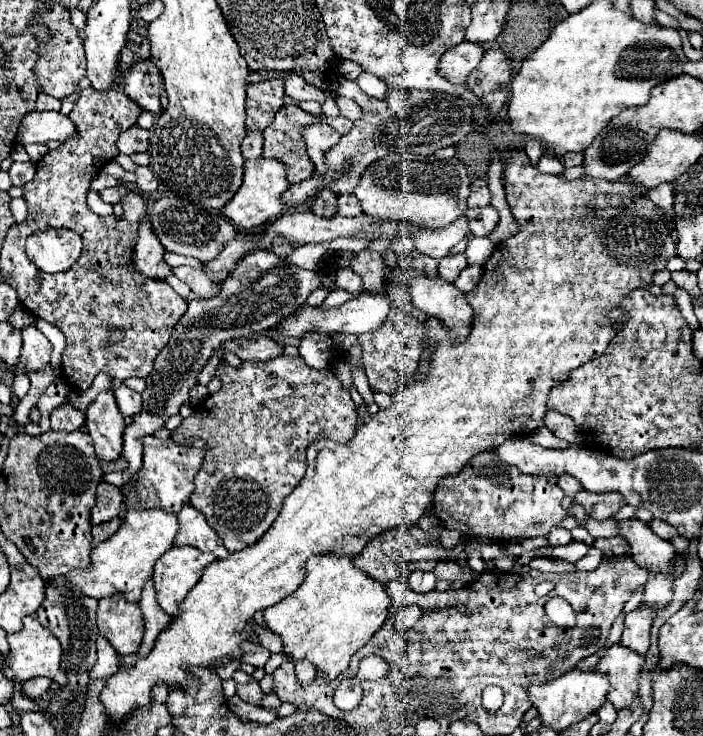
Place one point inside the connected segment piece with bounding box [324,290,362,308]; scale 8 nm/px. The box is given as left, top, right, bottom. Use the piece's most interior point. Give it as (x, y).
(337, 297)

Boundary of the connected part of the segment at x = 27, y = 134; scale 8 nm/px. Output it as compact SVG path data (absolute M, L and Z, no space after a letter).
M30 112L18 128L16 140L26 146L26 144L46 144L50 140L56 142L66 142L76 136L76 126L72 120L60 112Z

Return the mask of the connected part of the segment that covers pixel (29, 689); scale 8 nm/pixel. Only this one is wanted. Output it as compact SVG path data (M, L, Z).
M32 678L32 680L22 682L22 690L28 694L28 698L38 698L48 690L50 684L52 682L48 678Z

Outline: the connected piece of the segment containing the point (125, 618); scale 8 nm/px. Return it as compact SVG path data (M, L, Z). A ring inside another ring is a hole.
M122 594L102 598L98 602L96 622L100 634L110 642L118 656L130 656L138 652L144 634L144 618L138 604L126 602Z

